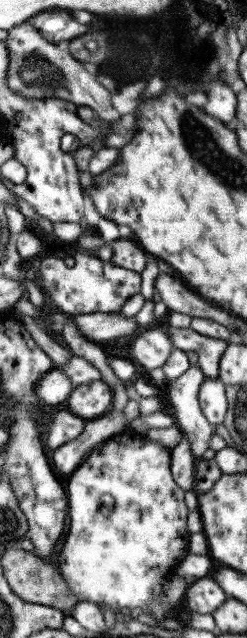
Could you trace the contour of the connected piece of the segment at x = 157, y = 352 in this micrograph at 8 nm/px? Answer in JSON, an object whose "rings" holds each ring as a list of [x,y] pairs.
{"rings":[[[155,324],[136,337],[130,346],[130,353],[134,361],[150,370],[161,367],[172,349],[173,344],[167,336],[167,328]]]}

